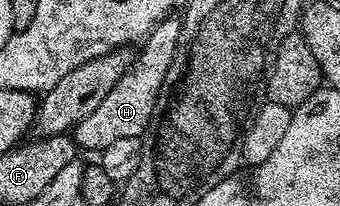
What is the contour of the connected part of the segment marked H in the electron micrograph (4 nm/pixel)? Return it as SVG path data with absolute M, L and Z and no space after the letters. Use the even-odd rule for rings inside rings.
M168 16L159 22L138 47L139 54L137 50L131 66L125 72L125 76L117 80L113 92L109 92L109 96L105 96L105 100L97 104L97 112L89 112L89 116L85 116L85 120L81 120L75 127L73 137L80 151L102 152L109 144L113 144L113 140L142 138L146 134L159 93L168 85L167 74L175 62L175 49L179 43L179 23L180 19L175 16Z

